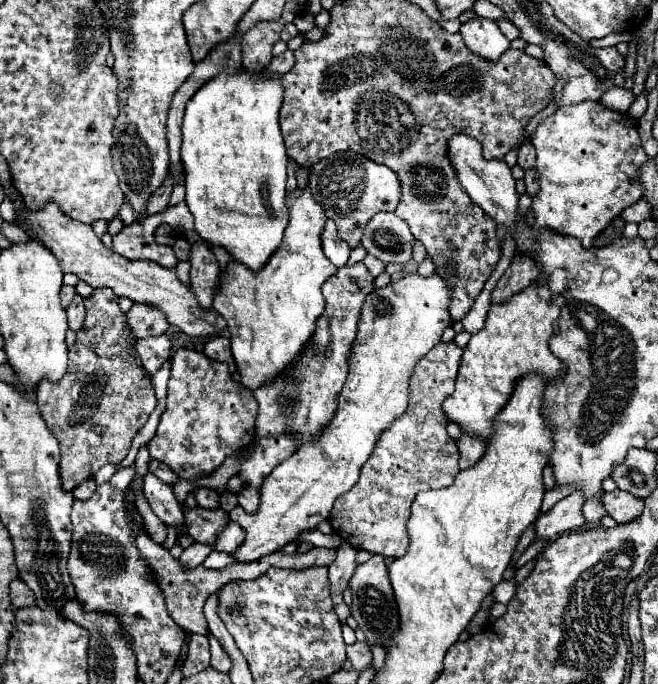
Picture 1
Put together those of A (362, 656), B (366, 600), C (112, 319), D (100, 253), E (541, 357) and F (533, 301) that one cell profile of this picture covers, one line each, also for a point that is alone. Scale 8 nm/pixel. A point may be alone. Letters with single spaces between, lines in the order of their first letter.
A
B
C
D
E F

